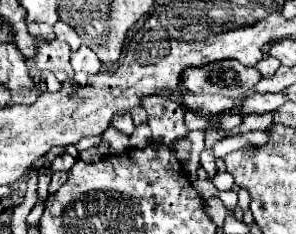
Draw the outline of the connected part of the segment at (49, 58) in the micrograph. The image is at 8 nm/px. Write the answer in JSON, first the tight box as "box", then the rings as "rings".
{"box":[34,40,74,82],"rings":[[[54,40],[50,44],[38,42],[38,56],[34,58],[34,62],[40,70],[54,72],[60,82],[74,76],[74,68],[70,66],[70,46],[60,40]]]}

